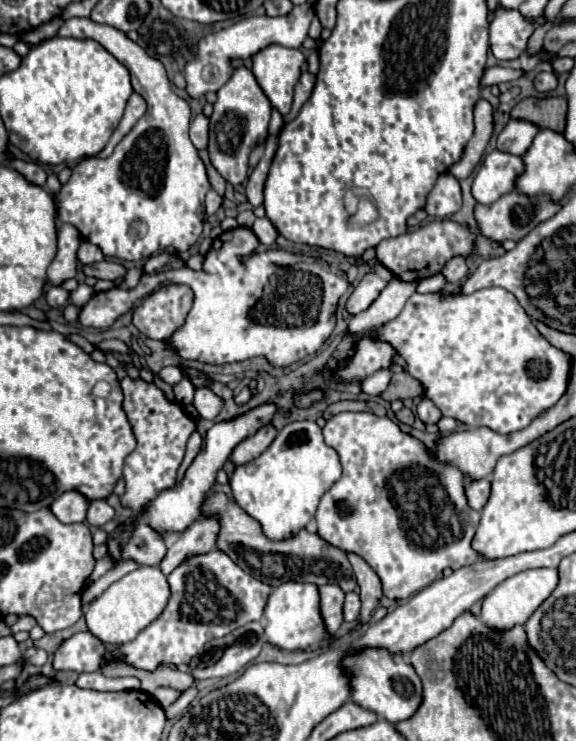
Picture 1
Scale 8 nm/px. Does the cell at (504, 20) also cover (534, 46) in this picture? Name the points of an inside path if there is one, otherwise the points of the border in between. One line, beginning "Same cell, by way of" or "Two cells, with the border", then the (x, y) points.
Two cells, with the border (526, 54), (527, 41), (529, 40), (529, 37), (531, 37), (533, 31), (536, 28), (539, 28), (540, 26), (543, 26), (545, 24)

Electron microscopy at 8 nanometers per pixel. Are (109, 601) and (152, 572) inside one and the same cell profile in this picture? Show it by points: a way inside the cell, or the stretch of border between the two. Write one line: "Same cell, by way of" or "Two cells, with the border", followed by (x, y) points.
Same cell, by way of (133, 590)

